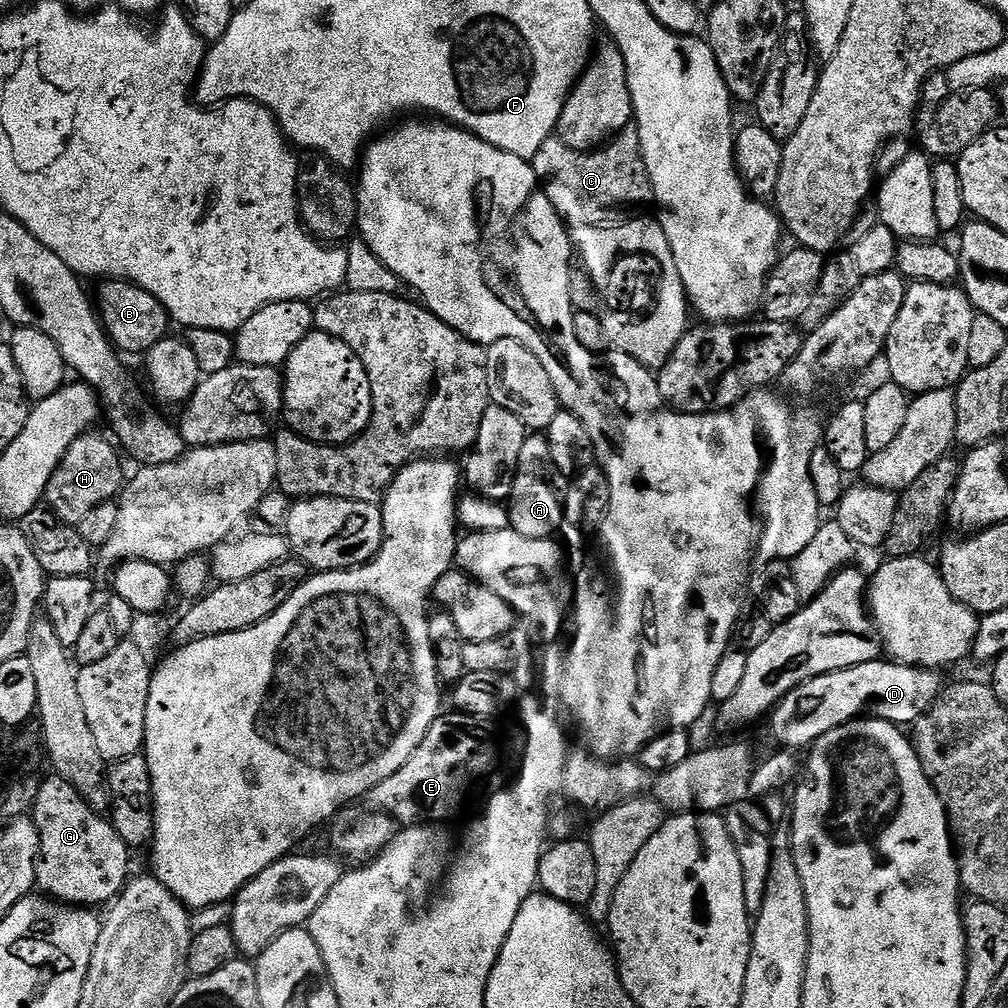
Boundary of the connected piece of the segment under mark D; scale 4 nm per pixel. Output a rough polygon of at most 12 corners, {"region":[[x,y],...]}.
{"region":[[888,658],[822,674],[772,709],[777,745],[849,720],[911,726],[941,673]]}

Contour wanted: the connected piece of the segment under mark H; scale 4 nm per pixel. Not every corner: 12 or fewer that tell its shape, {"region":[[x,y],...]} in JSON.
{"region":[[85,434],[48,483],[47,507],[79,526],[126,483],[117,445]]}

